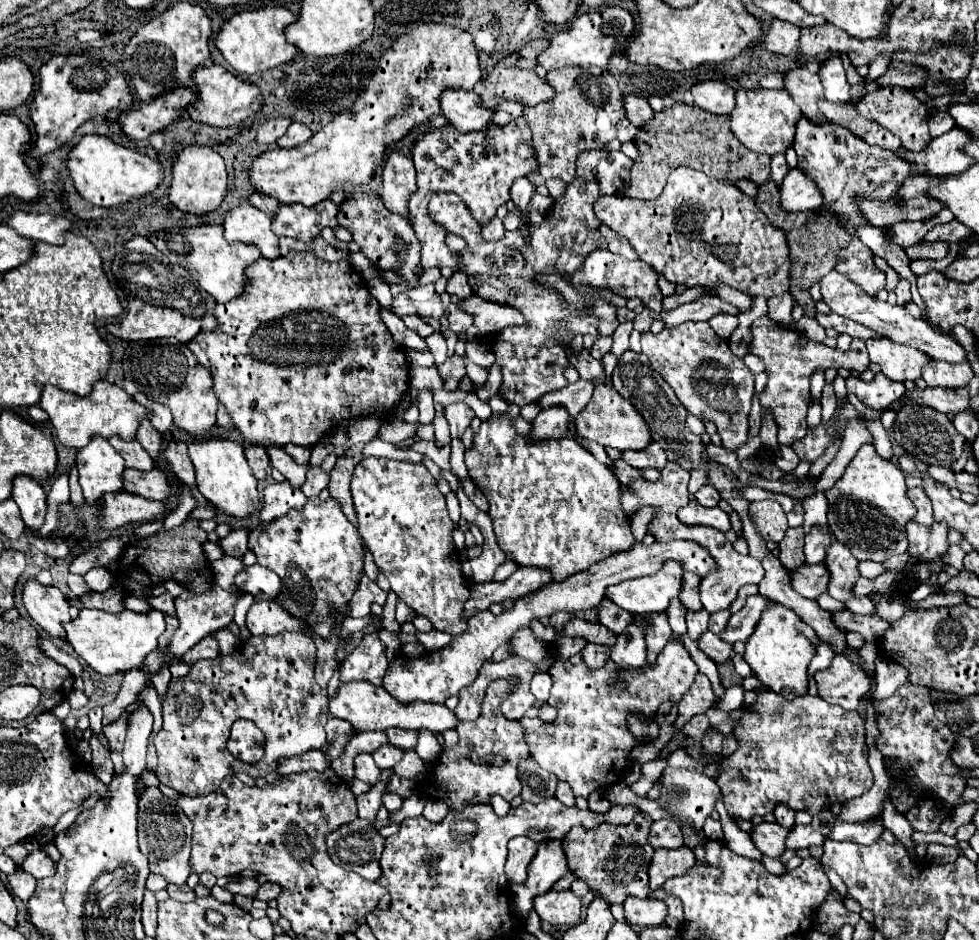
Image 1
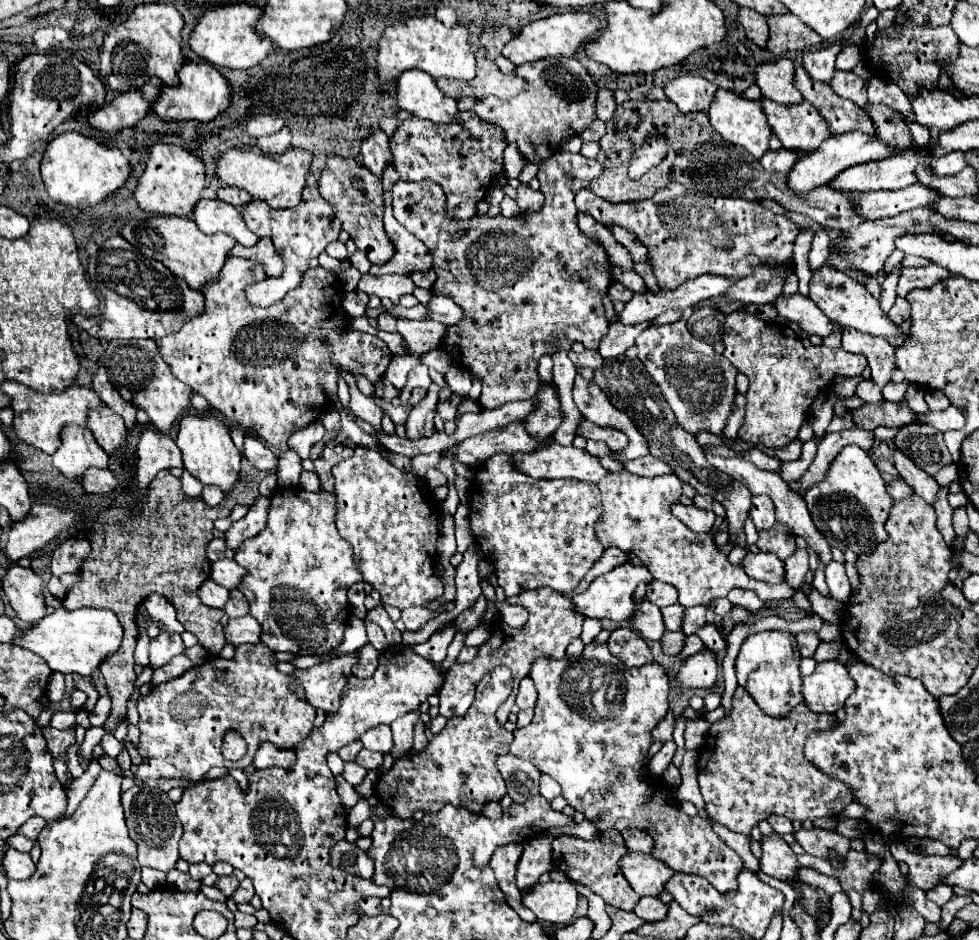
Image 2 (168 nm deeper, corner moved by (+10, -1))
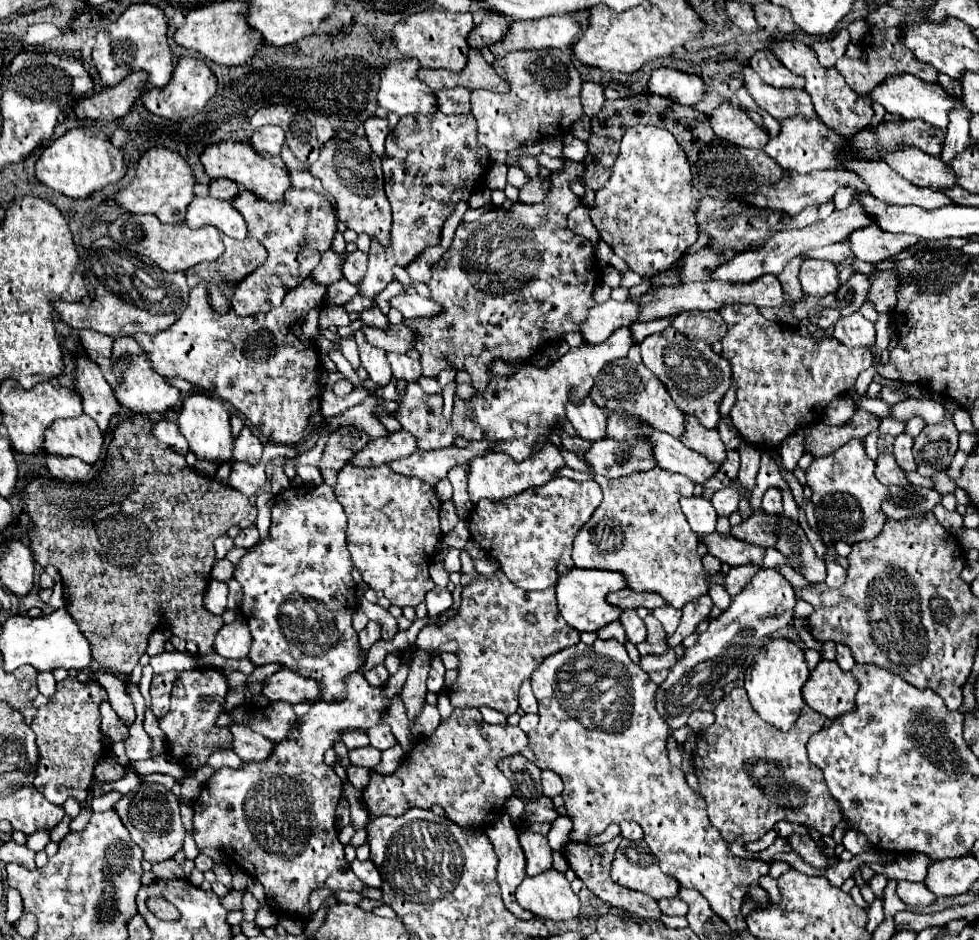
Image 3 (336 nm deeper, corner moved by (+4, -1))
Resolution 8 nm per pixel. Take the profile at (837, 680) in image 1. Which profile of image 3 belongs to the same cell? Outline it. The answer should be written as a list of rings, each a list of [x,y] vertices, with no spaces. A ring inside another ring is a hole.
[[[820,661],[810,673],[810,679],[802,687],[802,695],[808,707],[822,713],[828,719],[836,719],[854,709],[854,697],[858,693],[858,681],[852,673],[846,673],[834,661]]]

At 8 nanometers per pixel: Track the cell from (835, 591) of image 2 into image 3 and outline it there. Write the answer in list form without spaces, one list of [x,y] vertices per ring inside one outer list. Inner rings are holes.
[[[828,561],[828,563],[826,563],[826,567],[828,567],[826,585],[828,585],[828,587],[840,587],[840,585],[844,585],[846,569],[844,569],[844,567],[840,567],[836,561]]]

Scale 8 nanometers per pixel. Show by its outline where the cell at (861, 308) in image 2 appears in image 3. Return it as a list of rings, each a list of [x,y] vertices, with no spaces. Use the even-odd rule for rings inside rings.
[[[804,261],[800,267],[800,283],[802,291],[814,297],[824,297],[828,293],[836,293],[838,283],[838,269],[834,263],[816,263],[816,261]]]

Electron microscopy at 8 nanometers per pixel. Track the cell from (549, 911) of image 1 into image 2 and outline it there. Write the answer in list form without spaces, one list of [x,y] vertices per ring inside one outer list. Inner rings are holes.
[[[570,879],[556,883],[538,883],[530,889],[530,893],[522,899],[522,903],[544,923],[570,923],[576,911],[576,883]]]

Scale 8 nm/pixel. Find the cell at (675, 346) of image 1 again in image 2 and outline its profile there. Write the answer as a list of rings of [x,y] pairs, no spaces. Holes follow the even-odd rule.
[[[684,319],[672,325],[644,329],[636,339],[636,347],[638,359],[662,389],[678,423],[690,433],[704,429],[722,435],[736,397],[736,367],[724,355],[718,355],[712,345],[696,339]]]

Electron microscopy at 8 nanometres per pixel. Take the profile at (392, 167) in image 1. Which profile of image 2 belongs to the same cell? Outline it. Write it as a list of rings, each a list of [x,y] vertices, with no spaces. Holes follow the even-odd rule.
[[[384,131],[372,133],[364,143],[362,143],[362,165],[368,167],[376,177],[382,177],[388,163],[392,163],[392,151],[390,151],[390,141]]]

